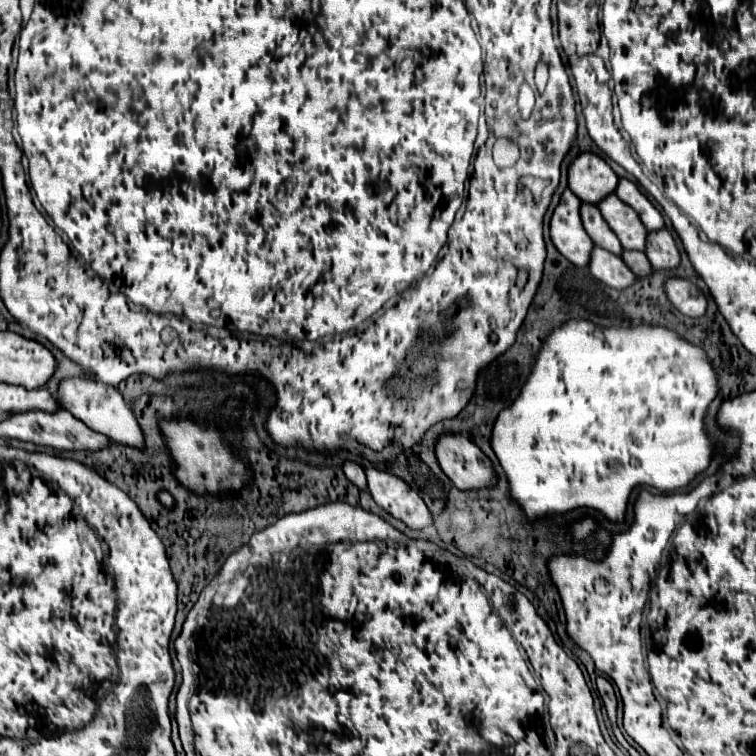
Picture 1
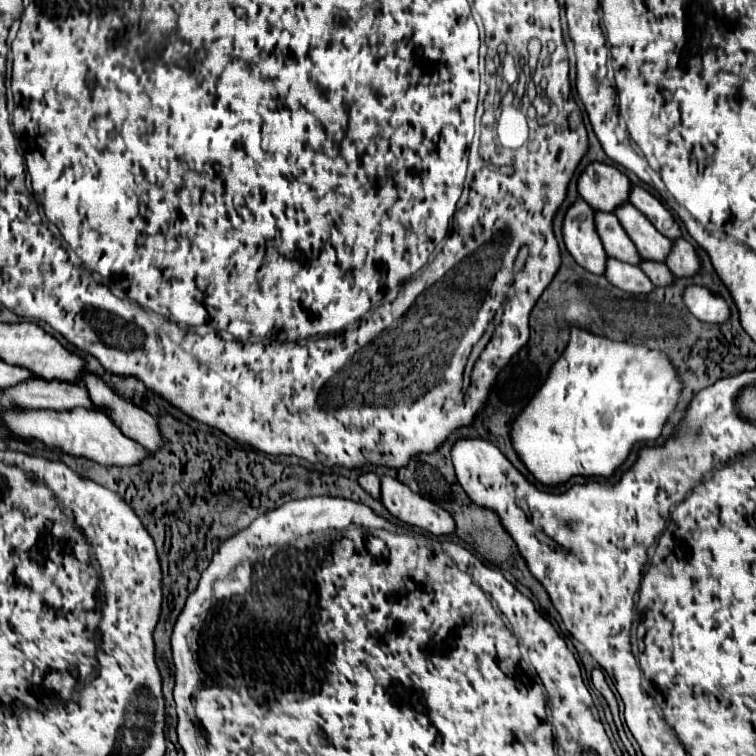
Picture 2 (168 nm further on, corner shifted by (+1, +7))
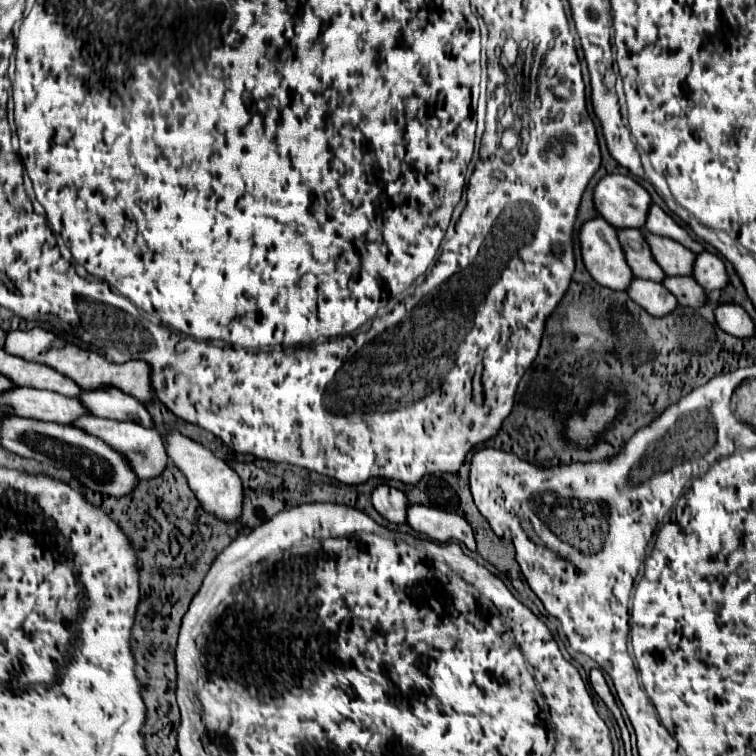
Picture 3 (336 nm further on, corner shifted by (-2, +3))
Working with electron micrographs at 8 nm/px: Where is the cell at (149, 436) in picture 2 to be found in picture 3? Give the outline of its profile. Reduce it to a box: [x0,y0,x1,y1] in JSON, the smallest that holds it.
[162,430,242,520]

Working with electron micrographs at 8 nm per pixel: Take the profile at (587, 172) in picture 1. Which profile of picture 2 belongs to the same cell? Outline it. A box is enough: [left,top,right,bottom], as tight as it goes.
[577,162,631,212]

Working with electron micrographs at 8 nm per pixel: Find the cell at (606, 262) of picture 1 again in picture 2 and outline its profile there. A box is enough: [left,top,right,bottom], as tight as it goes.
[605,258,655,294]

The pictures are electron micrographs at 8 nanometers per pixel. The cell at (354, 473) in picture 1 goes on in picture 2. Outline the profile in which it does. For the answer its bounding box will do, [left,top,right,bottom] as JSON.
[359,474,381,498]

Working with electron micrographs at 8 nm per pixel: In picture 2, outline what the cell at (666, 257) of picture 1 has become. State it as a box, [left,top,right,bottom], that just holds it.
[665,238,701,278]

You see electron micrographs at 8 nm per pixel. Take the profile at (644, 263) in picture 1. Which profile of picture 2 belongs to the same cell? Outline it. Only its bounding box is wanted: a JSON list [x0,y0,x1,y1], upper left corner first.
[639,260,673,286]

